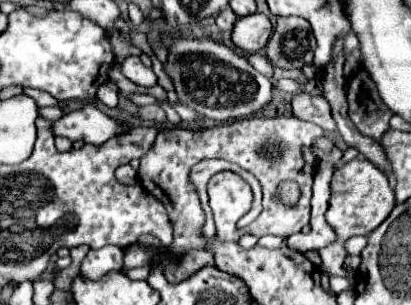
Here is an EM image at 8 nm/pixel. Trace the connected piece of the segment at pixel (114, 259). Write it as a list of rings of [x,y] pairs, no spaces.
[[[106,246],[98,250],[90,250],[88,256],[82,260],[80,276],[88,280],[98,280],[110,270],[120,270],[122,268],[122,256],[124,250],[118,246]]]

